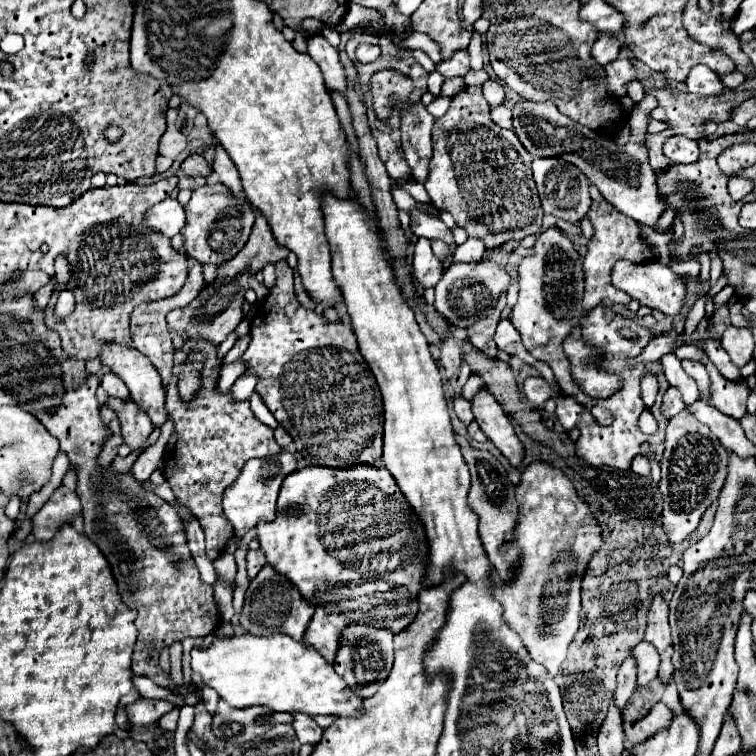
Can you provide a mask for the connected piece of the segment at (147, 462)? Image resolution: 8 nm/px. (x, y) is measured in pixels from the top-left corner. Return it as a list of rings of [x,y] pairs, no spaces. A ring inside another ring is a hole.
[[[168,420],[168,422],[162,426],[160,438],[158,438],[148,450],[144,450],[144,452],[140,454],[140,458],[136,460],[136,464],[132,466],[132,474],[134,474],[136,480],[146,482],[146,480],[150,478],[150,474],[152,474],[154,470],[158,470],[159,464],[164,458],[166,442],[168,442],[170,434],[172,434],[172,420]]]

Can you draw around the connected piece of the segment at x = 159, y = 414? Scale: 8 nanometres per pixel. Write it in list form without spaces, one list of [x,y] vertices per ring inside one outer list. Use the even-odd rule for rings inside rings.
[[[104,346],[102,354],[100,354],[100,360],[102,360],[104,366],[108,366],[116,376],[120,376],[126,382],[134,402],[138,406],[144,406],[144,410],[148,410],[148,414],[152,418],[152,426],[160,428],[168,420],[168,414],[166,414],[166,408],[164,408],[166,392],[164,392],[162,376],[152,366],[152,362],[144,354],[140,354],[136,348],[126,348],[126,346]]]

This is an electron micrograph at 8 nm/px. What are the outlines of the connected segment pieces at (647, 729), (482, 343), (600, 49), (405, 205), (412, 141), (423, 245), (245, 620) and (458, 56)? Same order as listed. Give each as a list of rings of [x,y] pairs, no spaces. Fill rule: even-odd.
[[[658,702],[642,720],[632,724],[632,738],[636,738],[636,744],[646,742],[660,730],[666,730],[672,722],[672,716],[674,716],[672,710],[666,704]]]
[[[502,292],[494,312],[490,314],[490,324],[480,322],[480,326],[468,328],[468,340],[472,342],[472,346],[476,346],[476,350],[480,350],[490,360],[498,360],[498,348],[494,344],[494,330],[496,330],[496,324],[500,322],[500,312],[504,306],[506,306],[506,292]]]
[[[600,34],[600,38],[592,46],[592,58],[604,66],[618,58],[620,48],[622,48],[622,40],[616,34]]]
[[[392,180],[392,198],[394,198],[394,202],[396,202],[396,206],[398,206],[398,210],[412,210],[412,208],[422,208],[422,210],[428,210],[428,212],[432,212],[432,214],[436,214],[438,216],[438,210],[434,208],[434,206],[426,206],[426,204],[418,204],[406,190],[402,190],[402,188],[398,188],[398,184]]]
[[[422,102],[400,110],[400,130],[402,130],[402,150],[412,168],[416,182],[426,182],[428,162],[432,158],[430,130],[434,126],[434,116],[428,114]]]
[[[420,238],[420,240],[416,242],[412,268],[414,268],[414,274],[416,274],[418,282],[420,282],[424,288],[436,286],[438,280],[442,278],[444,266],[442,266],[442,260],[434,256],[434,252],[432,252],[432,248],[430,248],[430,240]]]
[[[266,564],[256,578],[250,580],[246,590],[246,604],[240,614],[240,626],[254,636],[268,636],[274,632],[284,632],[296,640],[300,640],[306,632],[306,626],[314,614],[314,606],[304,600],[304,596],[296,590],[286,576],[278,574],[270,564]]]
[[[456,52],[450,60],[442,60],[440,64],[436,64],[436,70],[440,70],[440,74],[444,74],[446,78],[450,78],[450,76],[466,76],[470,72],[468,52]]]

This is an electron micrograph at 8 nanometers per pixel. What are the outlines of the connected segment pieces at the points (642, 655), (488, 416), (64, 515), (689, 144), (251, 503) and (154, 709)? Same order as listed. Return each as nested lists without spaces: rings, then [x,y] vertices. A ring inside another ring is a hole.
[[[640,642],[632,654],[638,666],[638,686],[646,686],[658,676],[656,670],[660,664],[660,656],[656,654],[656,648],[652,648],[648,642]]]
[[[482,390],[476,400],[472,400],[472,412],[482,432],[490,442],[508,458],[508,462],[518,468],[524,458],[524,446],[520,444],[510,418],[500,410],[500,404],[494,402],[488,390]]]
[[[60,486],[52,498],[42,506],[42,510],[32,518],[32,534],[36,542],[48,542],[56,530],[64,524],[70,524],[76,516],[80,516],[80,498],[76,492]]]
[[[672,136],[664,142],[664,156],[674,164],[692,164],[698,158],[698,144],[686,136]]]
[[[282,450],[280,454],[270,458],[254,458],[244,464],[238,480],[224,494],[224,516],[234,526],[236,536],[244,536],[250,528],[256,526],[260,518],[272,520],[276,516],[276,498],[280,484],[296,468],[298,468],[296,458],[288,450]]]
[[[138,700],[130,706],[126,706],[128,712],[128,720],[132,724],[140,724],[140,726],[148,726],[158,722],[166,712],[170,712],[174,706],[168,700]]]

